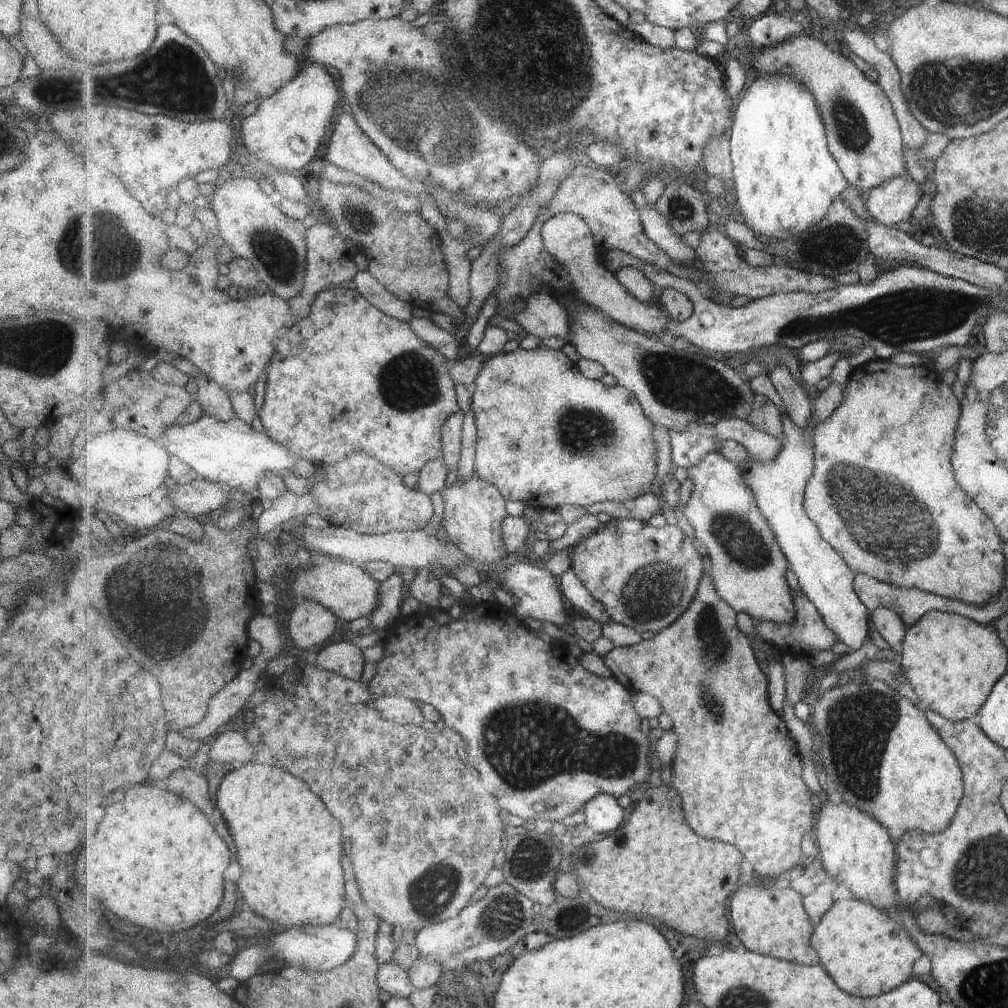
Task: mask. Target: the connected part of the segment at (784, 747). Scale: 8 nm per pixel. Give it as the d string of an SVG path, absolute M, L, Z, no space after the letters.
M704 573L696 598L693 599L688 610L671 627L667 627L664 631L659 631L653 638L641 641L639 644L614 647L603 657L605 664L611 669L613 677L620 681L621 684L624 684L629 692L636 694L642 692L659 698L665 714L671 716L671 720L675 724L673 728L675 728L677 738L679 738L679 746L677 746L675 760L673 760L673 772L675 772L673 786L677 788L677 792L683 798L685 816L687 816L691 828L703 838L715 838L715 840L723 840L727 844L737 846L743 852L745 860L751 862L751 866L755 866L755 872L759 876L763 876L763 881L769 880L769 876L771 876L769 882L784 881L785 872L793 870L803 858L801 842L803 842L805 834L809 834L813 830L813 826L815 826L815 820L813 820L813 812L815 810L813 810L809 788L807 788L807 784L803 780L803 762L801 762L802 758L799 756L799 750L797 750L797 742L791 738L791 732L789 732L785 720L779 718L773 712L773 708L771 708L769 696L767 696L769 680L767 680L767 675L763 674L763 670L759 668L759 660L757 660L755 650L753 650L753 640L744 632L741 632L738 626L738 612L717 592L712 576L709 573Z

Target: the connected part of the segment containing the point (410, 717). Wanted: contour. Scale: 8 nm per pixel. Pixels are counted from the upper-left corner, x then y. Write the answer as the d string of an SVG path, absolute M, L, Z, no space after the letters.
M384 696L375 700L376 709L385 720L395 724L415 724L421 726L423 720L422 710L419 710L417 702L404 696Z

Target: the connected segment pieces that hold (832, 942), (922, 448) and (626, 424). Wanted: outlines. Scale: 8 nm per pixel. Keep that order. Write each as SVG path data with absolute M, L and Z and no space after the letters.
M855 897L842 900L834 902L831 910L814 928L812 936L812 945L817 948L825 970L833 976L833 980L837 980L837 986L849 994L871 998L907 981L913 975L913 962L922 952L903 925L871 903Z
M874 358L871 362L852 369L847 381L846 397L842 405L834 410L827 420L821 421L814 430L815 464L804 494L804 505L808 515L816 521L829 544L836 548L856 574L866 574L878 581L906 589L919 589L946 599L959 601L975 607L983 606L1002 592L1002 563L1000 540L991 520L969 501L969 497L958 487L950 467L956 422L960 415L957 399L949 386L939 379L939 375L929 365L898 367L887 359Z
M539 344L537 348L530 351L517 349L514 352L498 353L493 357L486 358L484 369L478 376L472 391L474 395L472 411L478 428L476 474L480 475L483 480L493 483L501 491L505 500L528 502L529 505L538 510L543 508L559 510L565 505L586 507L597 504L597 502L607 502L607 500L631 505L637 497L657 488L655 485L657 481L657 442L653 438L653 429L657 426L647 416L638 398L629 389L623 388L619 384L615 387L607 387L599 380L586 377L577 366L577 363L572 362L571 358L562 349L551 349Z

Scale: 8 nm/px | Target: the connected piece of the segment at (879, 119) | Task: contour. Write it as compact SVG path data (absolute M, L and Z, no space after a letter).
M800 35L760 50L754 55L751 63L754 63L750 65L751 69L754 67L758 74L755 80L770 75L785 75L791 77L796 83L804 85L812 93L818 111L823 117L830 151L836 157L851 187L871 190L885 183L886 180L908 175L901 151L901 146L904 145L903 138L900 136L899 125L896 123L890 100L876 82L874 83L864 72L861 72L852 61L852 56L845 57L843 54L833 52L825 42L817 38Z

